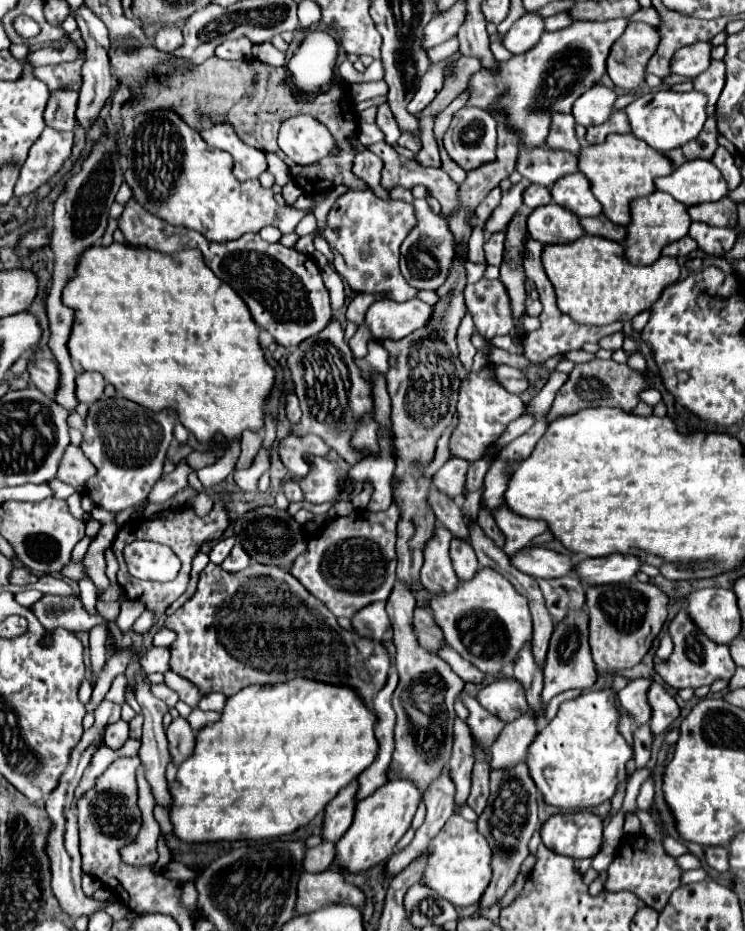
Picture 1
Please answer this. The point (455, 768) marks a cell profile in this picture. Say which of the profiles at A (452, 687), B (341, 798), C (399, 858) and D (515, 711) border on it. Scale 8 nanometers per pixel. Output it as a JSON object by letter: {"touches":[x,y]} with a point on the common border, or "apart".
{"A":{"touches":[452,740]},"B":"apart","C":{"touches":[454,785]},"D":"apart"}

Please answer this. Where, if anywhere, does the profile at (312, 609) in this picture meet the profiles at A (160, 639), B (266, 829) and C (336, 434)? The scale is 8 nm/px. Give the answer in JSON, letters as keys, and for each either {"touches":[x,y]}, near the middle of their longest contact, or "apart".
{"A":{"touches":[174,632]},"B":{"touches":[312,680]},"C":"apart"}

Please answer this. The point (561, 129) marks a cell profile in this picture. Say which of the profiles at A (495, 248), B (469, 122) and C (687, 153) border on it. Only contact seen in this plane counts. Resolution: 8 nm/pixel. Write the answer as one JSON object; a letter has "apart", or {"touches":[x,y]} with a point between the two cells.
{"A":"apart","B":"apart","C":"apart"}

